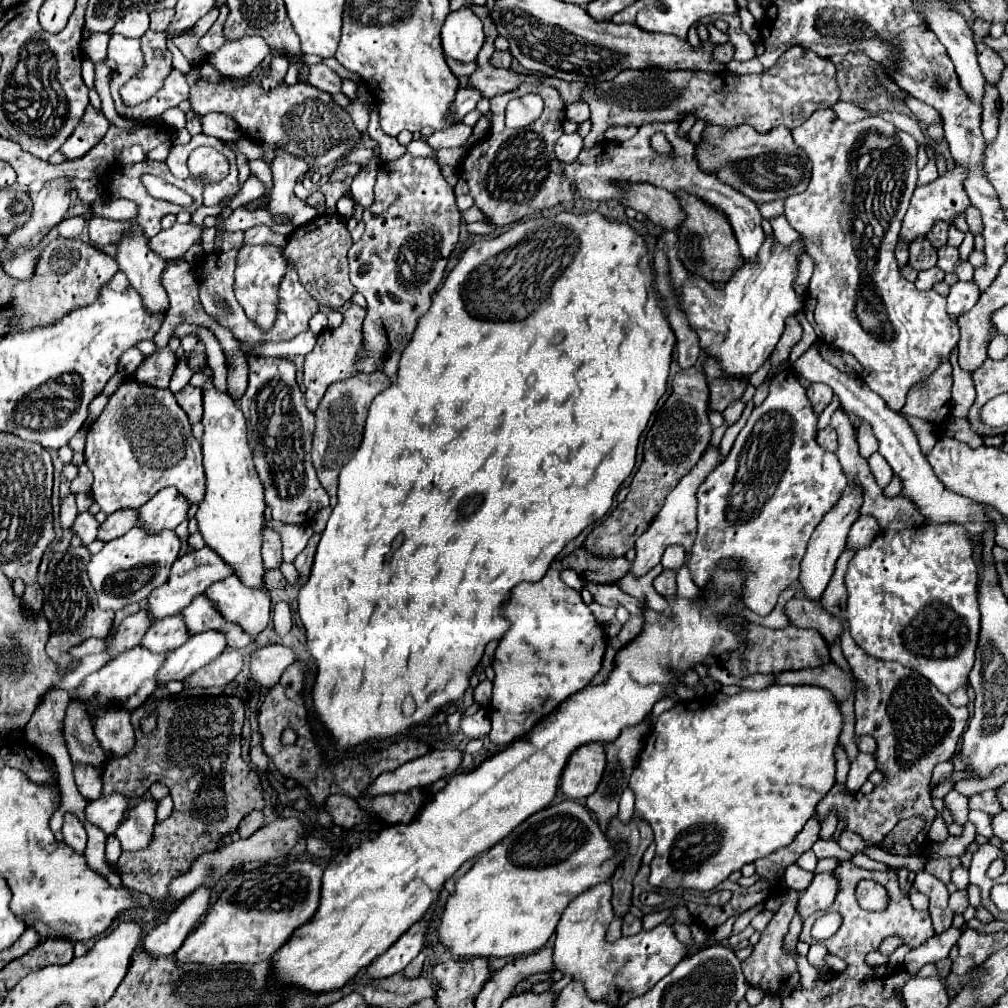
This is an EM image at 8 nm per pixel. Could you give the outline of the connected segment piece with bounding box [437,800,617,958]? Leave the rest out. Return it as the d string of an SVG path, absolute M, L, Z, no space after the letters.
M575 800L551 804L529 816L509 836L481 854L467 874L455 880L455 892L447 898L439 918L437 938L451 954L461 958L507 958L533 954L547 944L567 904L585 892L585 888L591 888L601 880L607 882L609 872L613 872L613 864L617 864L617 856L613 856L613 848L609 848L609 840L601 832L595 816L583 804Z

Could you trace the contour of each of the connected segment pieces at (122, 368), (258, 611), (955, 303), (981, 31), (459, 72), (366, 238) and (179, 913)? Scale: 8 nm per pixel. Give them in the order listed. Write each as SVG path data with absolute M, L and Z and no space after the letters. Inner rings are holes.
M129 348L129 350L123 352L123 356L119 358L117 370L119 370L121 374L125 374L125 376L131 376L141 362L143 362L143 354L141 354L137 348Z
M235 574L211 584L205 596L227 622L241 626L249 636L257 636L269 624L269 592L267 588L247 588Z
M957 282L951 286L951 292L947 296L947 312L957 318L965 312L969 312L975 302L979 300L979 292L977 292L977 284L973 282Z
M983 20L975 21L972 25L972 31L975 42L983 42L985 38L989 36L989 30L989 23Z
M447 62L447 66L449 66L449 70L451 72L455 72L455 76L457 78L467 78L469 74L473 74L475 72L475 68L477 68L477 64L473 62L473 64L461 64L461 62Z
M409 152L393 162L383 162L375 184L375 202L363 210L365 232L349 248L349 278L367 300L367 316L363 322L363 342L357 354L357 372L371 374L385 362L399 342L409 342L417 318L431 308L431 294L443 280L447 260L459 240L461 212L455 206L453 188L441 176L439 164L431 158L415 158Z
M199 888L199 892L193 892L181 906L177 906L167 920L159 922L155 928L151 928L143 936L143 950L151 958L169 956L171 952L177 952L177 948L183 944L187 934L195 928L199 918L209 910L209 896L211 890Z

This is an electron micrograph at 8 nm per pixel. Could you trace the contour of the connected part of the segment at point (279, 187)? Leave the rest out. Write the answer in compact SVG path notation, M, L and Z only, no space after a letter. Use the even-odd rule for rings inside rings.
M275 146L273 152L275 152L273 162L271 162L273 190L271 190L271 204L267 210L271 212L271 216L289 214L291 222L295 226L301 226L303 222L309 224L317 216L317 210L307 206L303 200L299 200L293 194L297 176L305 174L309 170L309 164L305 160L281 150L281 146Z

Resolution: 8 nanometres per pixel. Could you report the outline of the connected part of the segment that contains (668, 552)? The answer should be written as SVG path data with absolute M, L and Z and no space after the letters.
M671 545L664 551L661 564L663 564L663 568L667 568L667 570L675 570L675 572L677 572L677 570L685 564L685 560L687 560L687 556L685 556L685 548L679 545Z

